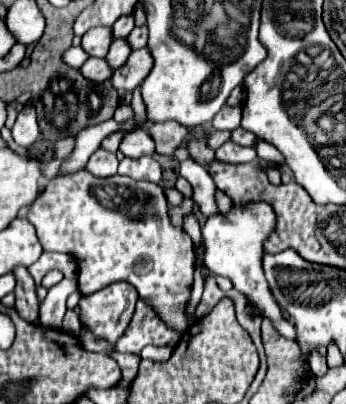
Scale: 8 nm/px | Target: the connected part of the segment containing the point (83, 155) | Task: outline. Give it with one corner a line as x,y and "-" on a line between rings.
108,119
104,123
98,123
98,125
92,125
92,127
86,127
82,129
78,135
76,135
76,149
72,151
70,159
62,165
62,171
60,173
74,173
74,171
80,171
86,167
86,161
90,159
90,155
100,147
102,139
108,137
110,133
118,131
118,129
126,129
126,131
132,131
136,125
134,125
134,119
132,121
126,121
124,125
118,125
116,121

